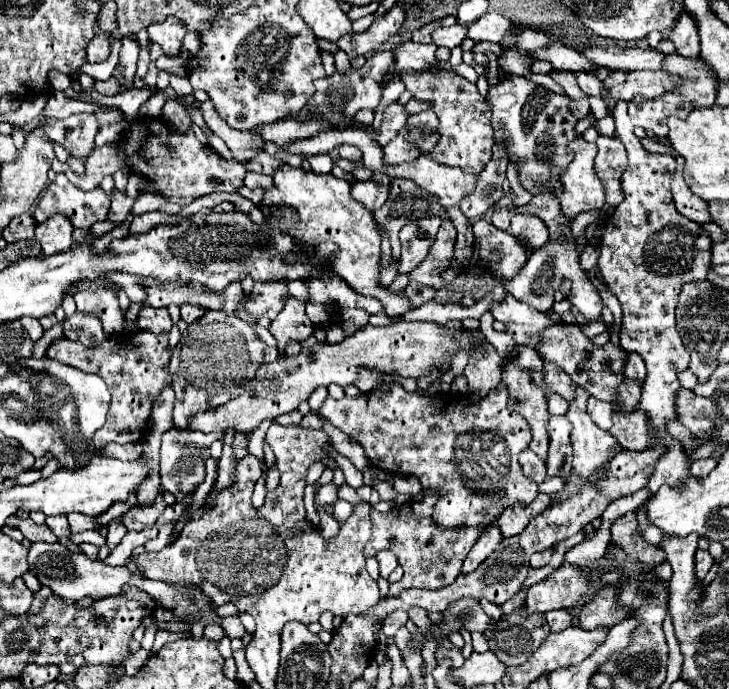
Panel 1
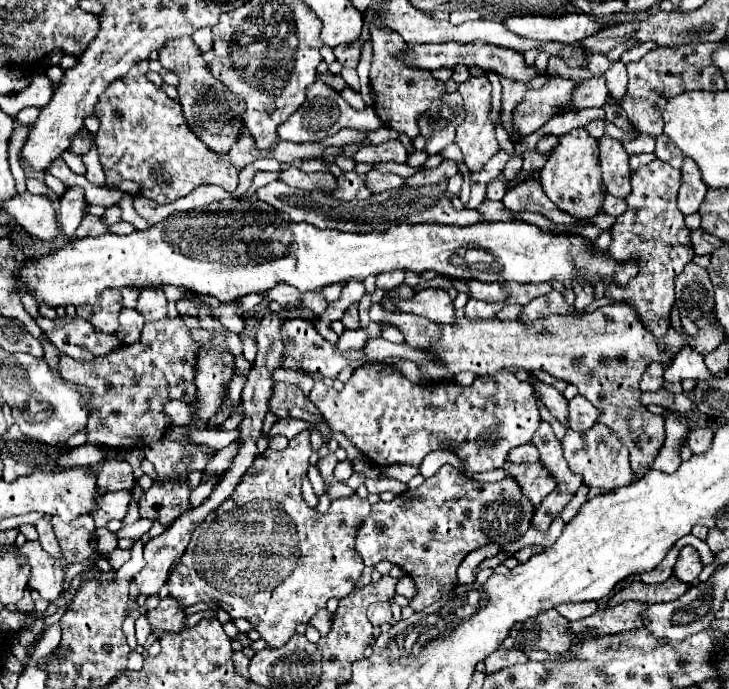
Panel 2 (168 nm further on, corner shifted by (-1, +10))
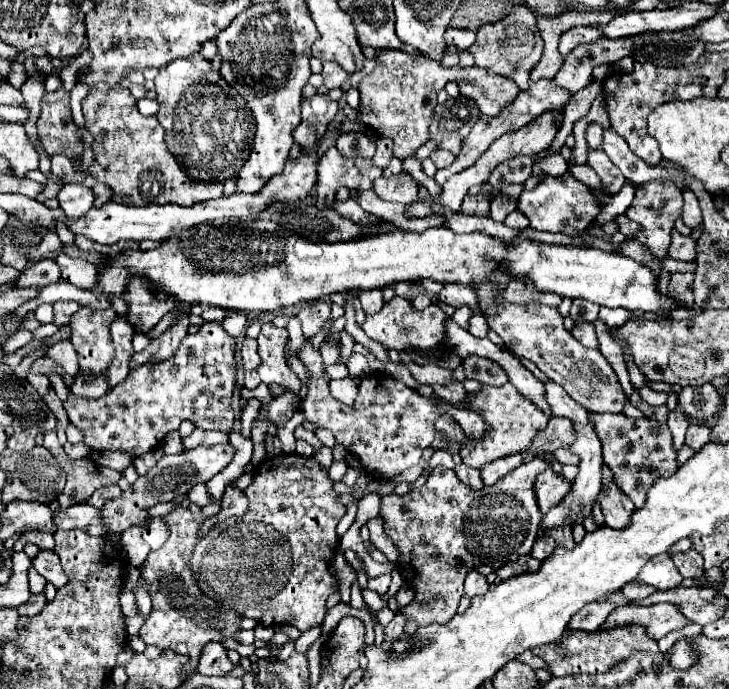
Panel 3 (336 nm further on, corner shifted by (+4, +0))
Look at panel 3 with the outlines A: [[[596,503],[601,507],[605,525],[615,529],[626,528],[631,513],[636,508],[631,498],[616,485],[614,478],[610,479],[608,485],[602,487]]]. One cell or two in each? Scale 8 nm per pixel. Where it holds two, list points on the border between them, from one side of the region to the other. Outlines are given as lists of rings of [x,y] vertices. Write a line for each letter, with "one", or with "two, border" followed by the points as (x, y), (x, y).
A: one

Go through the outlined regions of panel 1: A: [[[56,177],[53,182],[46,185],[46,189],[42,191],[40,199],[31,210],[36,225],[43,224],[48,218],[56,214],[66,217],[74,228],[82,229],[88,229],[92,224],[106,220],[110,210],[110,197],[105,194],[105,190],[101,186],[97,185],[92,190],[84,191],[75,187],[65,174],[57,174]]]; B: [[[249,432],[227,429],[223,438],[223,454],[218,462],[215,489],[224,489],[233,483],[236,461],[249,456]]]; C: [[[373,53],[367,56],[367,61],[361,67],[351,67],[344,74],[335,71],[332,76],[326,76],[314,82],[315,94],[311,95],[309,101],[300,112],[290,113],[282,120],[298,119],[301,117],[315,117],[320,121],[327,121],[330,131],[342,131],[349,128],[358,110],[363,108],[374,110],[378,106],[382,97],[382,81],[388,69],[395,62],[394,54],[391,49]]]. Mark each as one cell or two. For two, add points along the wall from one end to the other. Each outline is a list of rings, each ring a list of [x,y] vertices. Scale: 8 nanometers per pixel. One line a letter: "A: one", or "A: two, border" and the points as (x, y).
A: one
B: two, border (237, 431), (231, 437), (231, 455), (236, 460)
C: one

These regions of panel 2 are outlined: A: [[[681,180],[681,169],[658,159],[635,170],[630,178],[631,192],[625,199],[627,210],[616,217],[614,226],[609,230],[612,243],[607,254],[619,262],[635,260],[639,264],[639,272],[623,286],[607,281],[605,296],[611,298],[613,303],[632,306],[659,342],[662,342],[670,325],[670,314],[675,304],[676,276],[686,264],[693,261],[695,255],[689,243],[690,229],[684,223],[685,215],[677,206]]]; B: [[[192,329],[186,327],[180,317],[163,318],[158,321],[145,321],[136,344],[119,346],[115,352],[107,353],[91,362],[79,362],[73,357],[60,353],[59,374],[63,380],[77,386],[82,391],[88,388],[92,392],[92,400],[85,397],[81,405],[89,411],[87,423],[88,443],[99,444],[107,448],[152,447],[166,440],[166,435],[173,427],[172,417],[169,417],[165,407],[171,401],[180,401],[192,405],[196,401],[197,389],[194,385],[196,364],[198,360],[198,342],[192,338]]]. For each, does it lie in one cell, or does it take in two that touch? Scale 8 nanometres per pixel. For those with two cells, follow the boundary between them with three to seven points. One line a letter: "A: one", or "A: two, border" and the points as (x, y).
A: one
B: one

